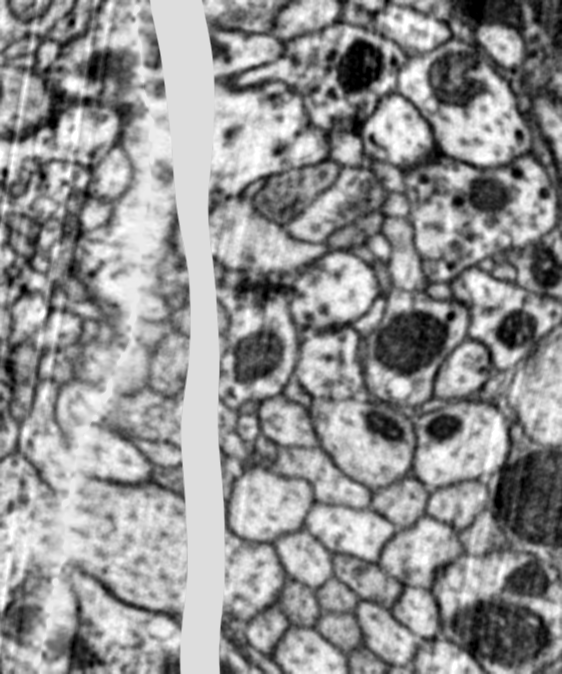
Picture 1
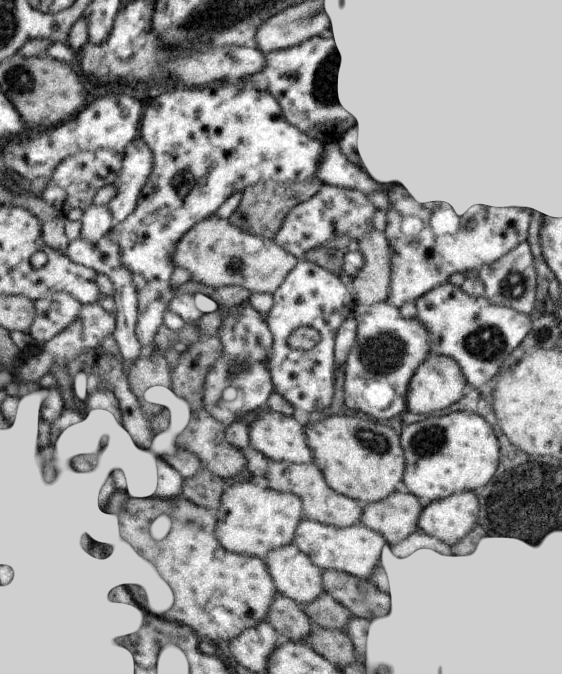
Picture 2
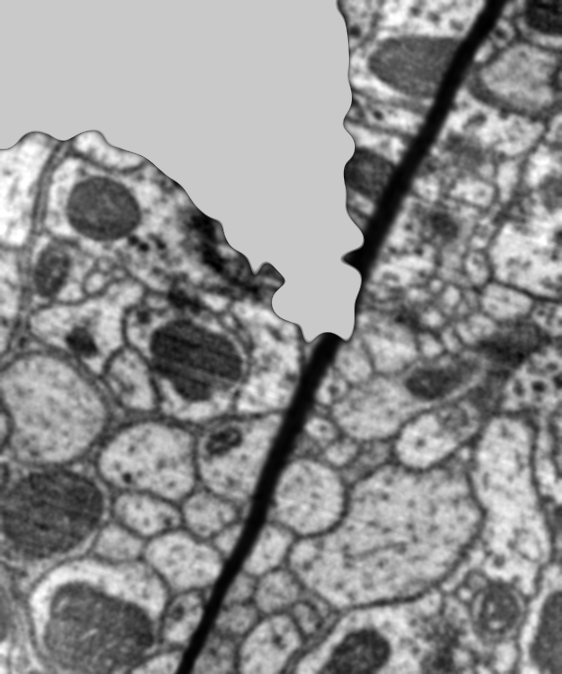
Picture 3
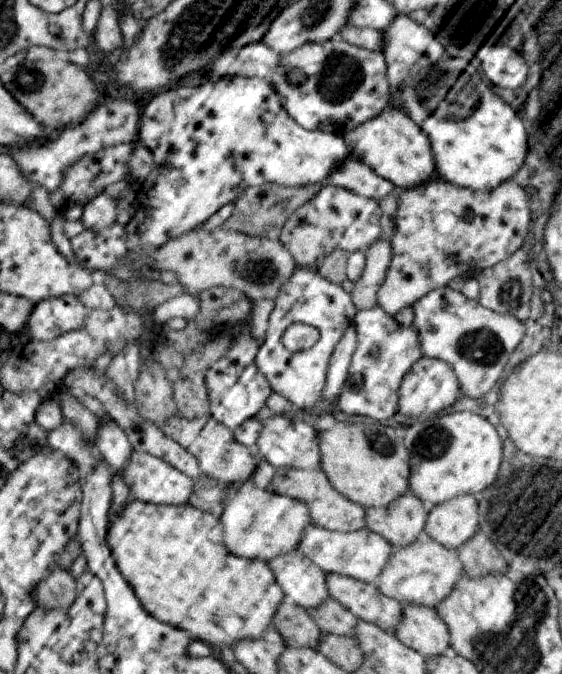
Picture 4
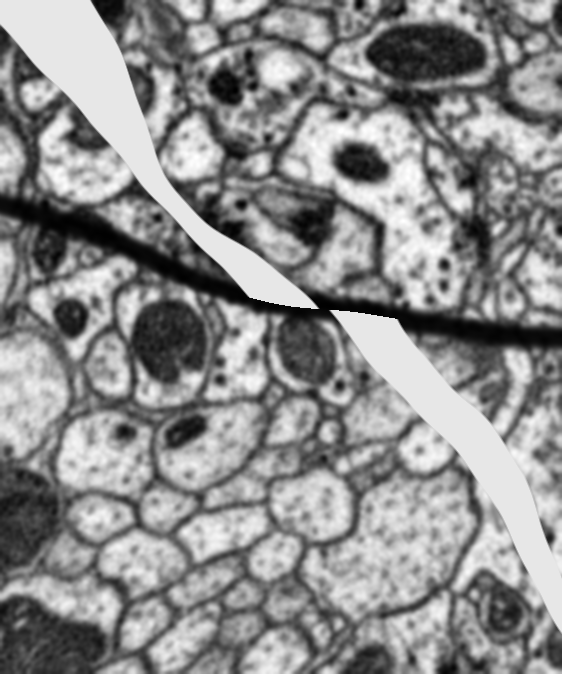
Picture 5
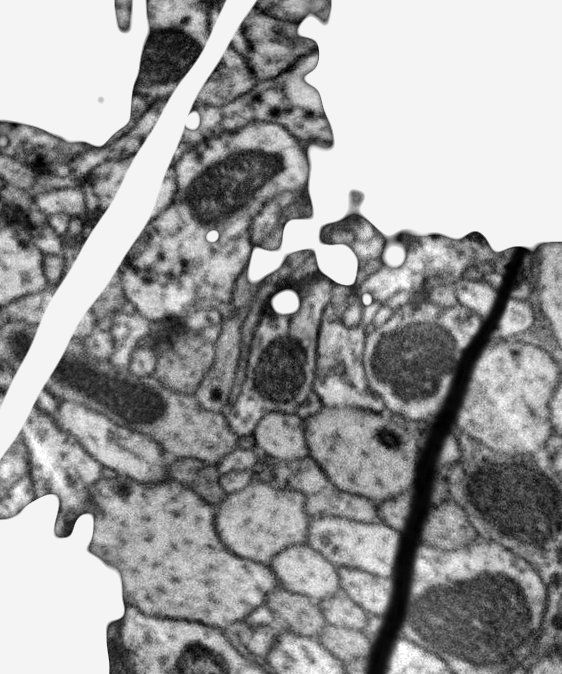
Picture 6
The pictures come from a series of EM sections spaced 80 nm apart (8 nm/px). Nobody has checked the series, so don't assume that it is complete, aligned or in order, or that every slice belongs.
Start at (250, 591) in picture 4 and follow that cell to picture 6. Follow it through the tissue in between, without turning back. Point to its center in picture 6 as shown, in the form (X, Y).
(153, 543)

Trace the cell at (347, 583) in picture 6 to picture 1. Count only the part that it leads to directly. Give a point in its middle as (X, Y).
(372, 585)

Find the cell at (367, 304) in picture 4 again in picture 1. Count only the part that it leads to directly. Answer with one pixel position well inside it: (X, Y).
(407, 269)

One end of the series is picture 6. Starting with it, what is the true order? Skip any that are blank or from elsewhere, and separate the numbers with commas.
6, 3, 5, 1, 2, 4

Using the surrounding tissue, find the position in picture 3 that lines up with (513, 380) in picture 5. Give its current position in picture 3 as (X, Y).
(471, 416)

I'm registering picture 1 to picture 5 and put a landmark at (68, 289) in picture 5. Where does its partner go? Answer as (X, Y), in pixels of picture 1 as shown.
(527, 300)

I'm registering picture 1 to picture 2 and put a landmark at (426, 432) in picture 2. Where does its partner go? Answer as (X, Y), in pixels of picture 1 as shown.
(444, 422)

